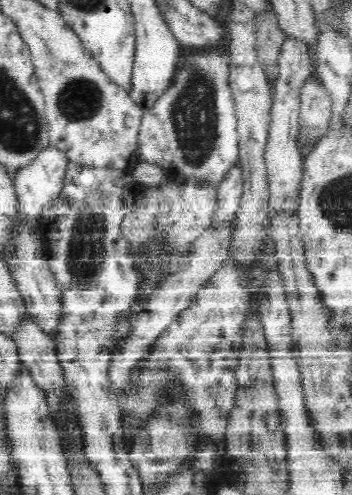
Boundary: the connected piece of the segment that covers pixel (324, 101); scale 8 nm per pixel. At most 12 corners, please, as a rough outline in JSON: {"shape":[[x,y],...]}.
{"shape":[[321,83],[301,89],[297,145],[309,155],[333,126]]}

